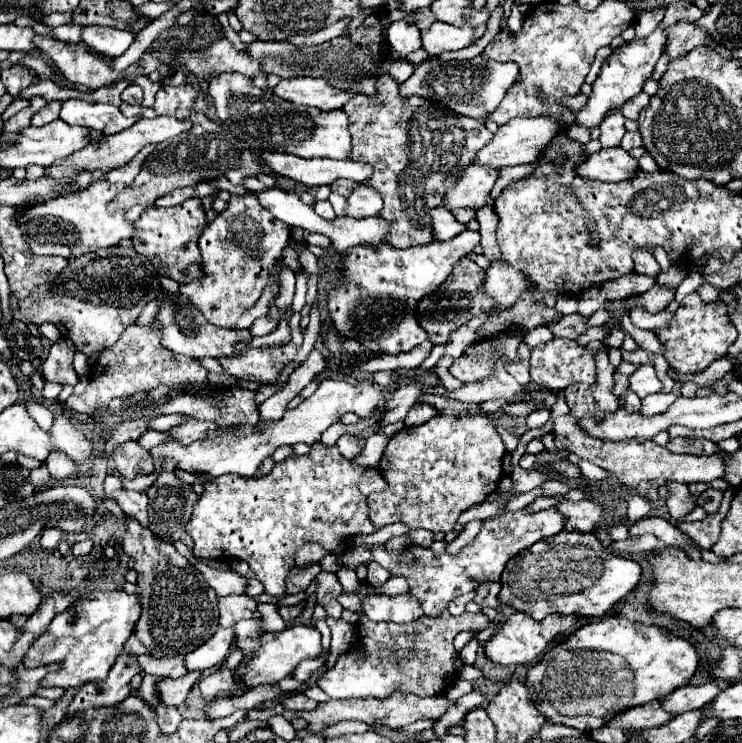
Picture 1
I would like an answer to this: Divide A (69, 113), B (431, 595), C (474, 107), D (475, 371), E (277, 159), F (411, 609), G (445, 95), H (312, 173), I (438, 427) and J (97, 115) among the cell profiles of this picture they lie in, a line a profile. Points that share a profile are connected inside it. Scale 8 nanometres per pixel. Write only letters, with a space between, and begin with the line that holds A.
A J
B
C G
D
E H
F
I

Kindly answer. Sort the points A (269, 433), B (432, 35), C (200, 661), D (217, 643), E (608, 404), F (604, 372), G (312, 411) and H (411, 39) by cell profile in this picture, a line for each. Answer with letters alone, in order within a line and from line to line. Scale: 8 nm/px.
A G
B
C D
E F
H

